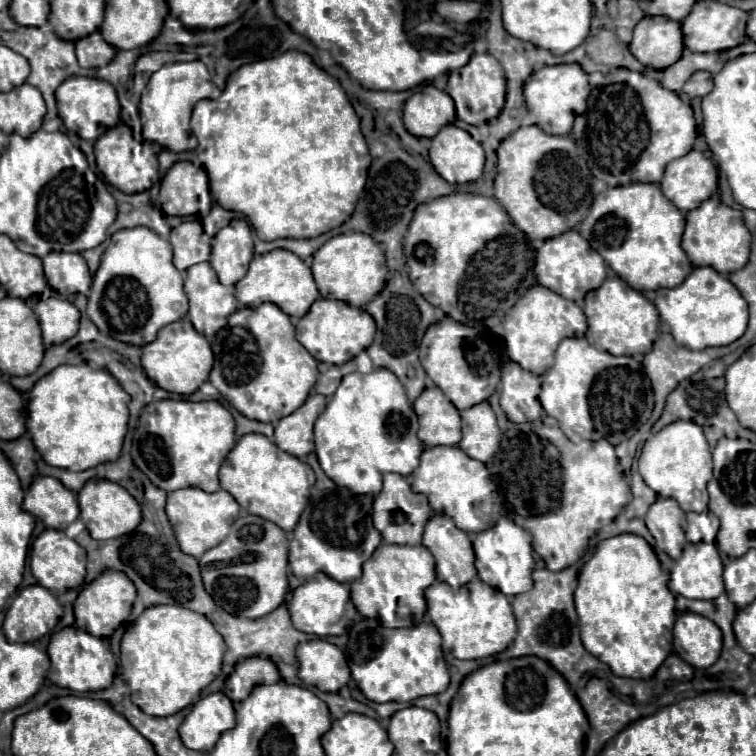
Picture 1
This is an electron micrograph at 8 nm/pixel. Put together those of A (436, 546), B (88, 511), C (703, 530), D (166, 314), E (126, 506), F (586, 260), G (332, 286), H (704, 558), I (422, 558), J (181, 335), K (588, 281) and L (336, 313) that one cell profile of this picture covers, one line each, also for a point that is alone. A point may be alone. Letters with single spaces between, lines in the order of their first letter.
A
B E
C
D
F K
G
H
I
J
L

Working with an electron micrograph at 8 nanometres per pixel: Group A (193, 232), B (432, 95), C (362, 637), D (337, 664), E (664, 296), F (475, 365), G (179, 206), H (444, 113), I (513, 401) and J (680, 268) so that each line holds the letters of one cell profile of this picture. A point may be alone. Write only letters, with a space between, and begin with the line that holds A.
A
B H
C
D
E
F
G
I
J

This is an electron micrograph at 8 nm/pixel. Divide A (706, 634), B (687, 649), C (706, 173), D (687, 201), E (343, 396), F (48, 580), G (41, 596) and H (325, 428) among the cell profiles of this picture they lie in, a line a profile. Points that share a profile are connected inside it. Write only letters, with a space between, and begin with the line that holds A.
A B
C D
E H
F
G

